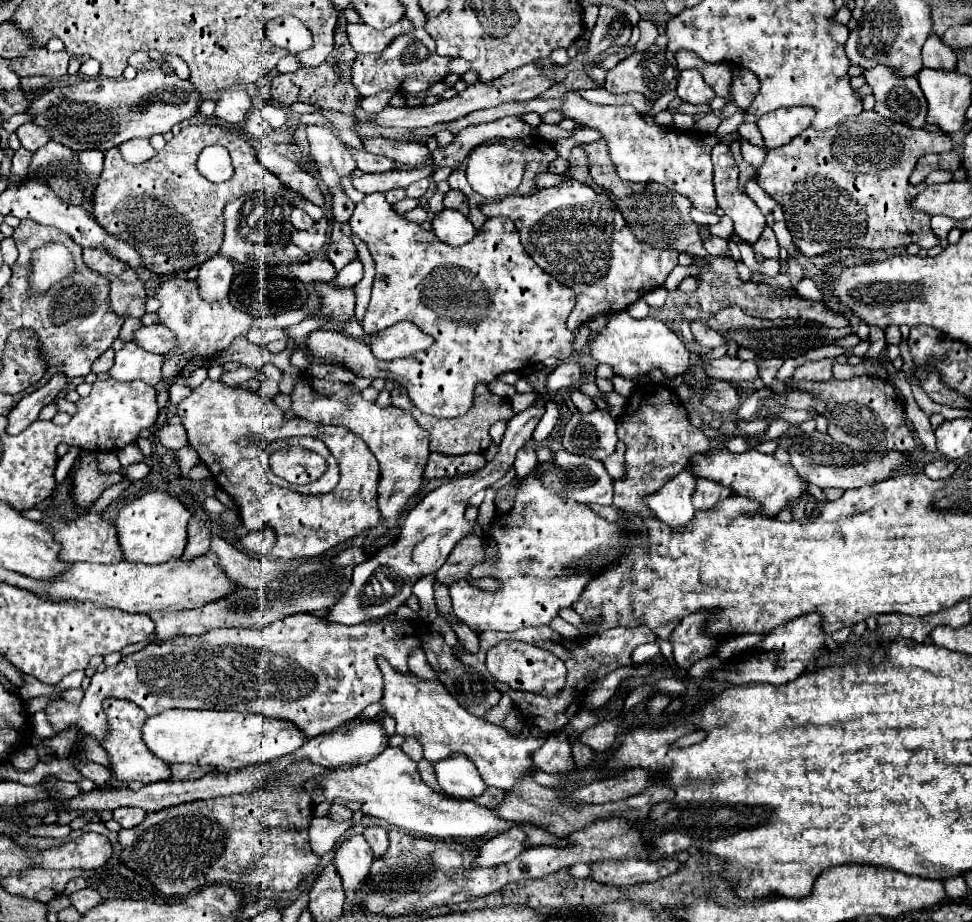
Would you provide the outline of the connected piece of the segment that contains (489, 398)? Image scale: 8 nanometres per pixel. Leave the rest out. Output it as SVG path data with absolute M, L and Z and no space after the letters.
M479 383L475 387L475 399L473 399L473 405L471 409L461 415L461 417L455 417L455 419L437 419L433 415L425 415L421 413L413 403L411 399L407 397L407 391L403 387L395 387L391 391L391 403L403 411L409 411L417 423L429 431L431 435L431 443L429 443L429 449L435 451L435 453L443 453L443 455L467 455L467 453L483 453L489 445L491 445L491 437L489 437L489 427L501 419L511 419L511 407L509 403L491 393L489 387L485 383Z

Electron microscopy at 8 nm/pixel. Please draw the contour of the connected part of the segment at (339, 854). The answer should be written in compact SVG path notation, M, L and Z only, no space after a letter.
M351 835L337 847L333 863L343 879L347 901L357 903L355 891L363 885L365 877L369 875L371 861L373 861L373 851L363 835Z

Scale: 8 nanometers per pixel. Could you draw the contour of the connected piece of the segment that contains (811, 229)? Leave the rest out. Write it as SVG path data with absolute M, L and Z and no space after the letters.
M863 111L861 115L847 119L835 129L815 131L808 128L791 143L769 149L763 165L759 167L759 187L781 205L793 243L801 253L811 253L811 257L839 247L865 247L871 251L887 251L917 243L921 249L931 249L939 243L939 239L931 233L931 217L923 213L911 213L911 209L907 209L907 201L911 201L911 197L919 193L919 187L910 185L909 175L919 157L945 151L951 151L951 139L947 133L907 129L905 125L889 121L875 111Z

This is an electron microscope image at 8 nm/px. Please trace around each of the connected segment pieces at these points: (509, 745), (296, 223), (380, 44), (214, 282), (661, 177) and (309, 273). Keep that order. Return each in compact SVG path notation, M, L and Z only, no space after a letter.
M383 657L377 659L377 665L383 673L383 713L397 721L397 733L401 735L411 737L415 729L415 737L423 743L425 759L431 763L437 763L453 753L465 753L475 763L487 785L507 791L515 781L527 775L529 767L533 767L529 753L541 747L549 737L547 733L539 733L539 729L527 729L527 737L523 733L511 737L503 727L471 715L439 679L421 679L413 673L399 673Z
M293 209L293 213L291 213L291 223L293 223L293 227L295 229L309 229L313 223L315 223L315 219L313 217L309 217L307 213L301 213L301 209Z
M403 17L397 25L391 25L389 29L381 29L381 31L365 23L347 25L347 37L357 53L381 53L397 35L403 35L411 29L413 23L407 17Z
M213 255L199 267L199 293L207 297L207 301L219 301L227 297L233 279L233 265L227 257Z
M569 91L563 97L559 113L565 119L573 119L579 127L589 127L601 133L607 141L609 157L617 169L617 175L627 181L647 183L657 181L691 201L691 205L703 213L715 213L717 201L713 193L713 165L711 149L721 141L719 135L705 135L699 131L679 131L673 127L661 127L645 121L631 105L607 107L593 105L577 91Z
M313 255L303 263L291 263L289 271L301 281L333 281L337 275L335 267L323 255Z

